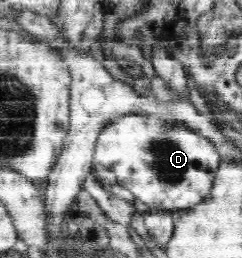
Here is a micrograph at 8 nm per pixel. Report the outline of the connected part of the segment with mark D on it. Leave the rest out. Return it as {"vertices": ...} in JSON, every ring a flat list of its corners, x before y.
{"vertices":[[137,113,125,114,105,125,94,149,94,162,113,171,117,184,129,189,149,211,157,212,177,212,203,201,212,191,221,160,209,138,181,124]]}

